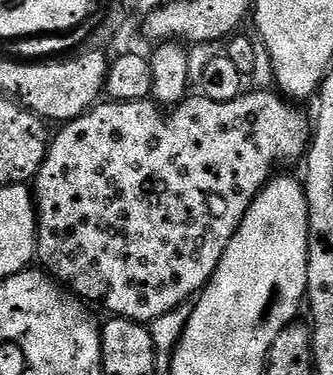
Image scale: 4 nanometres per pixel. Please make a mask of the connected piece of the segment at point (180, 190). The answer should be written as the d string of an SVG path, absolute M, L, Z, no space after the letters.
M251 89L232 101L212 101L201 93L194 94L183 99L169 113L163 110L159 104L144 99L131 103L99 102L80 117L71 119L59 130L62 132L55 139L53 136L49 140L46 159L40 165L38 175L32 180L34 210L38 212L37 262L63 287L73 291L79 299L95 308L103 307L104 310L110 311L106 313L111 316L149 325L160 317L164 317L166 313L172 313L177 307L187 306L206 288L207 283L216 273L216 269L224 257L224 249L228 249L228 241L232 241L232 237L240 229L255 197L262 192L263 187L271 179L275 178L279 169L289 168L286 166L296 162L297 159L299 162L305 156L306 149L310 145L311 116L305 115L298 108L301 106L295 105L289 98L279 94L277 90Z

